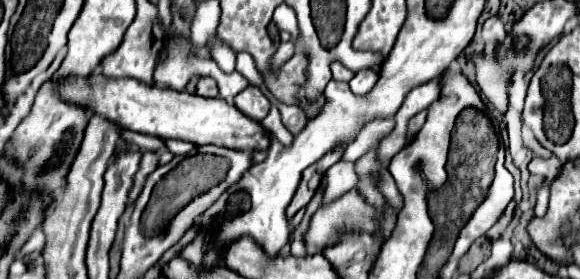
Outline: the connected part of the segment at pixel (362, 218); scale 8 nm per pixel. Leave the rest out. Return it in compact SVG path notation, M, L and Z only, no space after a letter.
M354 188L354 190L346 192L344 196L340 196L330 206L324 206L324 208L316 210L316 214L310 220L310 228L308 228L308 234L306 234L306 244L314 244L314 246L320 246L320 248L326 248L328 244L334 244L338 240L338 234L342 234L348 224L350 224L350 228L360 228L362 232L376 232L376 230L380 230L382 236L388 238L392 228L394 228L394 224L396 224L396 214L394 214L392 208L388 208L388 212L384 214L384 220L376 222L374 208L368 208L368 204L364 204L360 192Z

